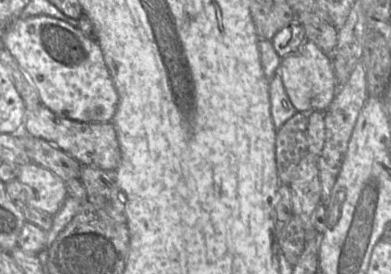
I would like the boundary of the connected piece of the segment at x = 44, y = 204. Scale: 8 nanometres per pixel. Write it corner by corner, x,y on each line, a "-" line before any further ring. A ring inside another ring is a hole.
33,162
20,165
17,179
26,191
27,206
54,215
68,196
65,181

